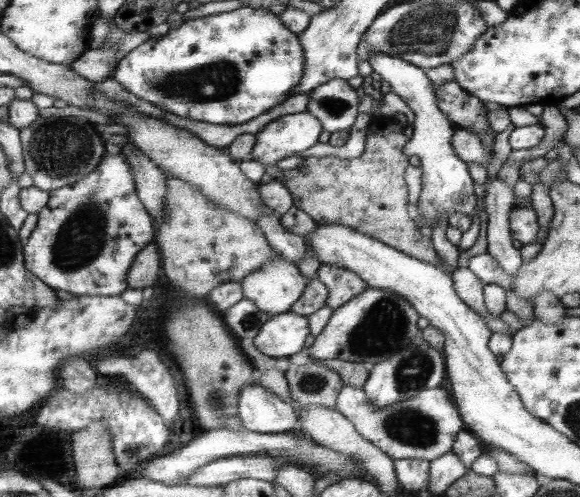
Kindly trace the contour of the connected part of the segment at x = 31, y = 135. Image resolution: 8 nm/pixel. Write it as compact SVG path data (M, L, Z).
M37 116L27 127L21 128L18 134L24 172L30 175L37 189L46 192L82 178L97 165L106 146L104 137L92 123L71 116Z

